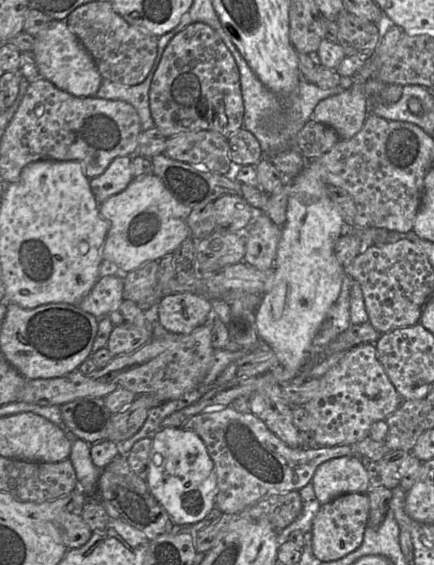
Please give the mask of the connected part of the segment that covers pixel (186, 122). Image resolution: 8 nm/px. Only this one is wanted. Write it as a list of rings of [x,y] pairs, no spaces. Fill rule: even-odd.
[[[194,22],[172,37],[154,73],[149,105],[155,126],[167,138],[186,132],[212,130],[228,139],[242,127],[244,103],[239,69],[212,27]]]

